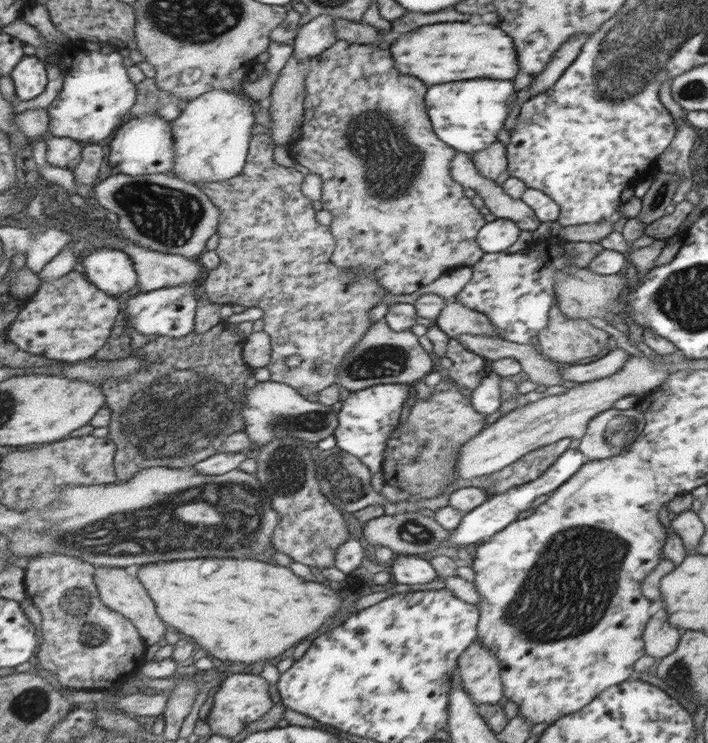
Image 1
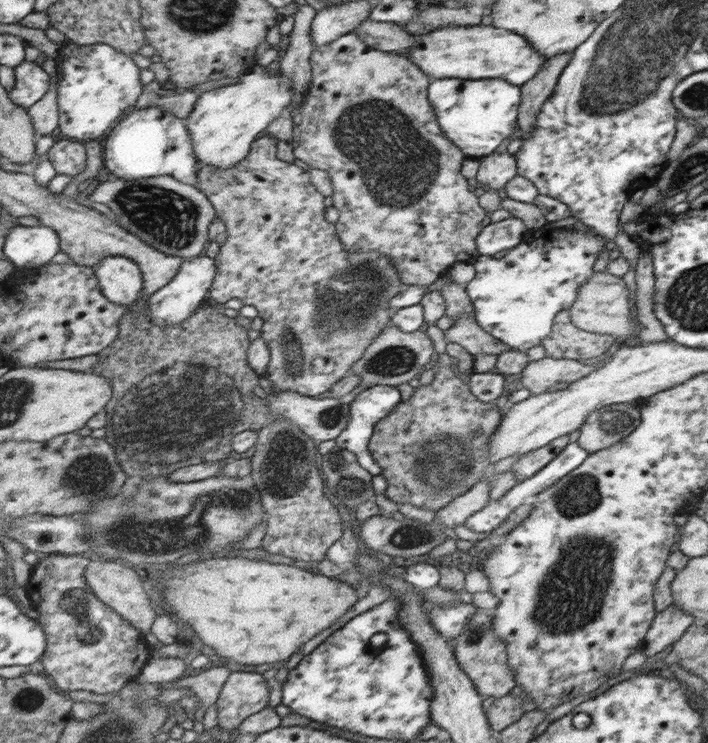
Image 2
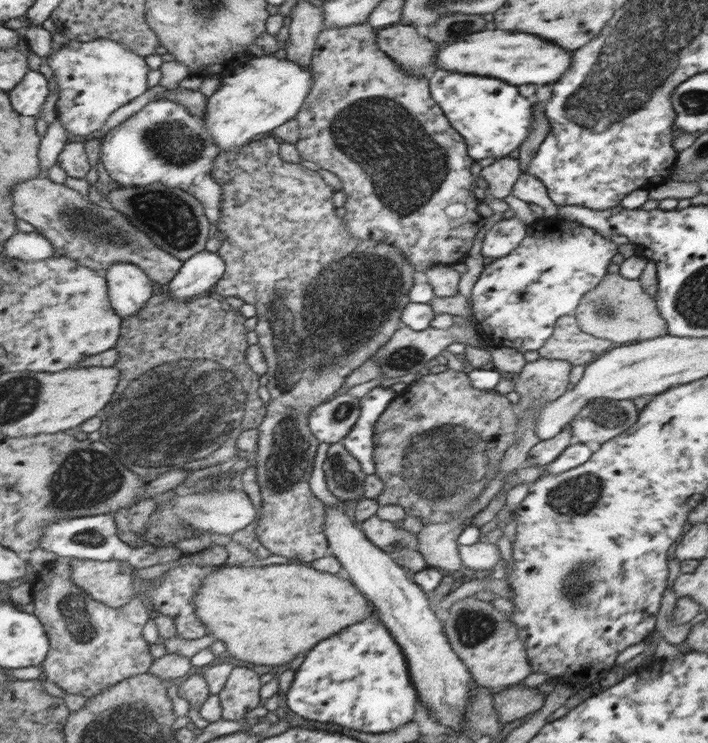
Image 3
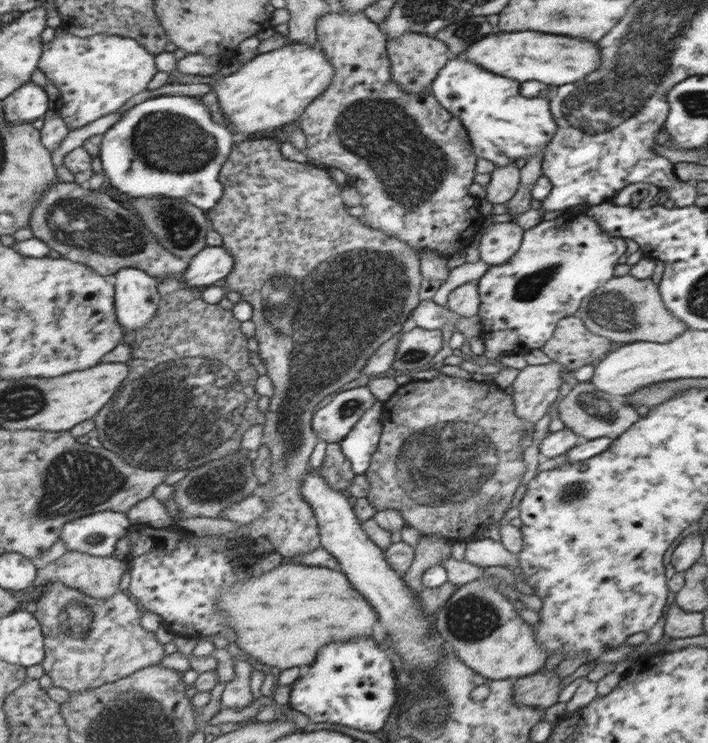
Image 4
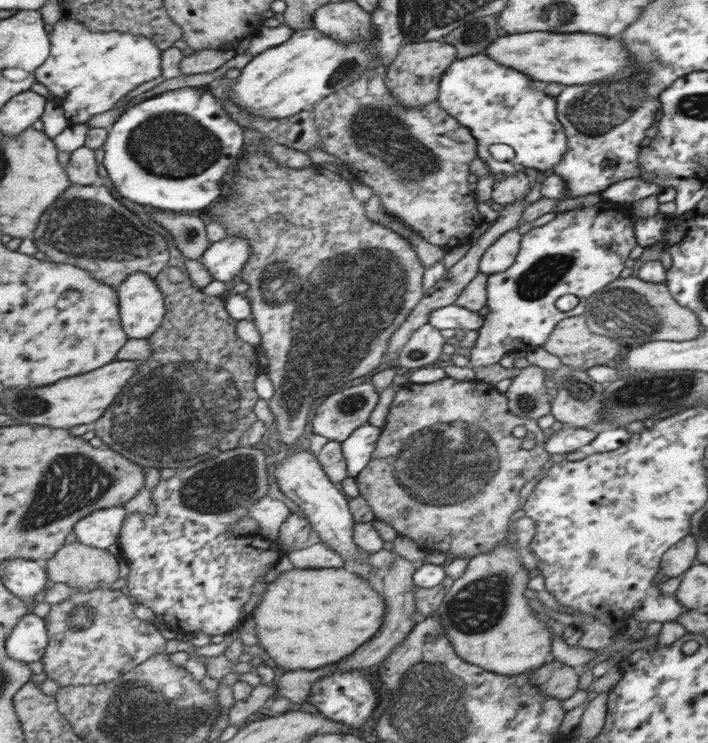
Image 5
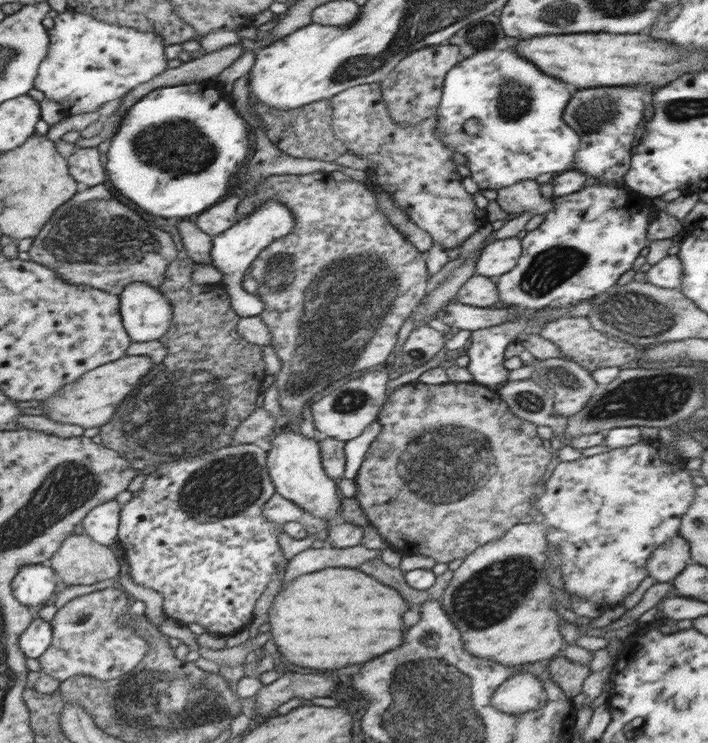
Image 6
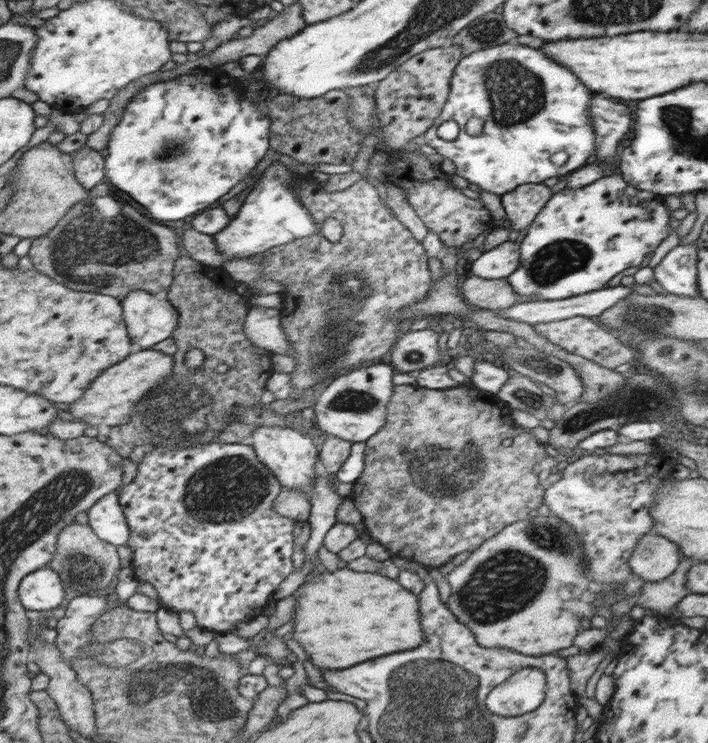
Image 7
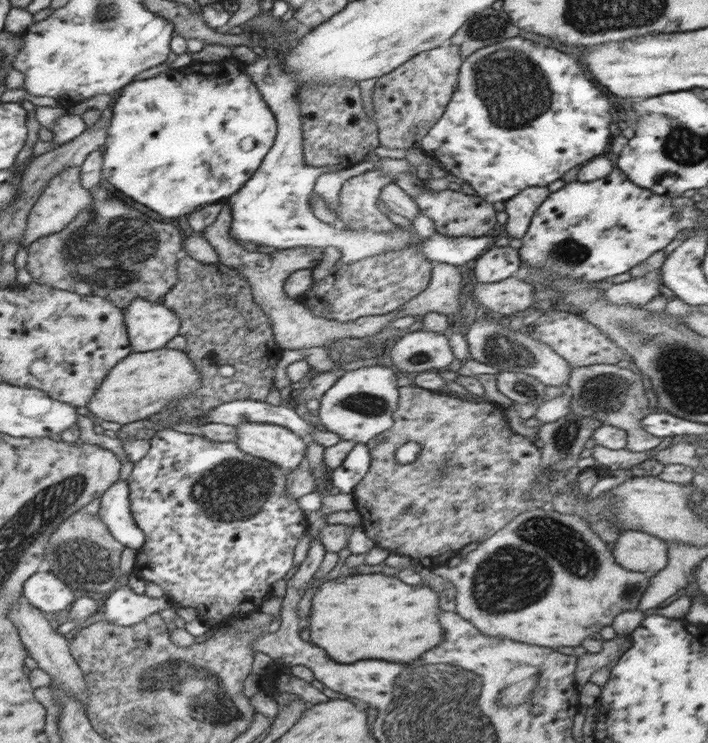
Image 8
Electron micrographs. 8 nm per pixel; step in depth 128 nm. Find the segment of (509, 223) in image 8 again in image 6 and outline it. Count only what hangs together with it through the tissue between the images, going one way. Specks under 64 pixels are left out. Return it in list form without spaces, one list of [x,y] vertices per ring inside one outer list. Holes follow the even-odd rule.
[[[523,180],[505,188],[497,188],[495,202],[511,216],[523,212],[531,214],[531,217],[547,213],[553,209],[553,202],[541,195],[539,185],[534,180]]]

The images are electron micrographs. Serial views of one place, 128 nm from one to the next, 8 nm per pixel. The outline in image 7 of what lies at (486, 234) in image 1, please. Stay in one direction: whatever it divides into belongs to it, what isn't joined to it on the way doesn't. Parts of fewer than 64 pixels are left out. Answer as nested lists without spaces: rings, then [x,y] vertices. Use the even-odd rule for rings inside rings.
[[[507,240],[483,251],[467,268],[485,280],[505,279],[517,268],[519,251],[517,242]]]

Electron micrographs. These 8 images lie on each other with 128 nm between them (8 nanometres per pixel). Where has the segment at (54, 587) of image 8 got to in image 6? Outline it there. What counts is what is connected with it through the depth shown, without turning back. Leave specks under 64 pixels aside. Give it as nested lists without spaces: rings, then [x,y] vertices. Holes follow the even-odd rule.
[[[48,563],[29,564],[14,578],[14,595],[25,606],[47,606],[58,594],[59,580],[57,572]]]

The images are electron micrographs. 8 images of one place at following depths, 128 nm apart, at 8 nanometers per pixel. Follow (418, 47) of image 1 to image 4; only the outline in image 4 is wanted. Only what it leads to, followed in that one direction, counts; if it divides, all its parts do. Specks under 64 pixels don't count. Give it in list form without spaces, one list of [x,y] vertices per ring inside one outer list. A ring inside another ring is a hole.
[[[509,32],[509,34],[489,34],[483,40],[471,44],[458,58],[469,59],[473,63],[515,80],[538,80],[543,84],[559,87],[585,78],[599,66],[599,47],[595,42],[563,35],[543,34],[543,32]]]

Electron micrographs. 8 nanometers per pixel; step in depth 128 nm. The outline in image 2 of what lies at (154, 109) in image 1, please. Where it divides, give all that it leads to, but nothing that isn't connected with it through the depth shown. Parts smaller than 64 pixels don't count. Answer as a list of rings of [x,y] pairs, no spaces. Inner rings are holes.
[[[156,80],[151,84],[145,84],[135,108],[162,107],[175,113],[177,117],[186,119],[193,112],[200,95],[195,90],[179,87],[173,82],[163,84]]]

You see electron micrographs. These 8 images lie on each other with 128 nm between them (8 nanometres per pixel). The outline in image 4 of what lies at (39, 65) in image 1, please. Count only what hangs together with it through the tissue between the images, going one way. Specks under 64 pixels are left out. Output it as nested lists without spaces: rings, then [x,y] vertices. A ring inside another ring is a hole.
[[[27,82],[3,101],[5,106],[5,119],[14,126],[27,124],[46,116],[51,109],[50,96],[43,86],[35,82]]]

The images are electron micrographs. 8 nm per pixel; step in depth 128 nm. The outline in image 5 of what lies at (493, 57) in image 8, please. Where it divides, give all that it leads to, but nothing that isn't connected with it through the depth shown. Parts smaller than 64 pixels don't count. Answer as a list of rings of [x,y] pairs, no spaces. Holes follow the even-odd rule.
[[[483,53],[467,56],[463,60],[455,58],[445,68],[437,84],[436,101],[445,112],[454,117],[459,124],[468,128],[471,136],[475,137],[479,160],[482,160],[489,168],[489,174],[494,180],[517,174],[517,172],[523,173],[525,168],[539,171],[550,170],[568,151],[568,138],[563,132],[562,124],[559,124],[558,118],[555,118],[555,98],[543,94],[541,88],[533,84],[533,80],[527,78],[525,74],[513,68],[507,68],[507,65],[497,64],[495,59]],[[492,144],[505,144],[511,147],[514,152],[513,159],[507,161],[493,159],[488,152]]]

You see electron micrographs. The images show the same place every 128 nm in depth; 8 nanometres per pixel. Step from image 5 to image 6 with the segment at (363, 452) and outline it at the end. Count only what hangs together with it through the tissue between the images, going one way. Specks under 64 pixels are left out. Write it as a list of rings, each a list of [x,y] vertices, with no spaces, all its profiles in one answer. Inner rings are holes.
[[[378,423],[371,424],[361,435],[355,436],[354,439],[344,441],[345,468],[340,479],[355,479],[363,458],[365,458],[367,450],[369,450],[371,442],[374,442],[375,437],[379,434],[379,430]]]

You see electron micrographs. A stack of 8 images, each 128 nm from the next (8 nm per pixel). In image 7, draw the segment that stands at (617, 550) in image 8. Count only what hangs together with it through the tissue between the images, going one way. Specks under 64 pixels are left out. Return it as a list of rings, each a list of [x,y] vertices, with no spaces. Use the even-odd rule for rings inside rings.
[[[645,534],[631,551],[630,570],[643,581],[657,582],[675,571],[681,552],[677,544],[666,537]]]

